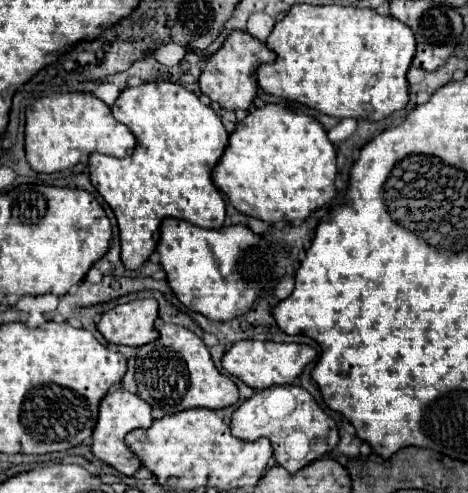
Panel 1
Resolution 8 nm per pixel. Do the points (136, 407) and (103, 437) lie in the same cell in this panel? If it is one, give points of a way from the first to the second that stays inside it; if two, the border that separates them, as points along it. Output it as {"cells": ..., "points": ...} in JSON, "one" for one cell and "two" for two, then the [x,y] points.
{"cells":"one","points":[[105,418]]}

